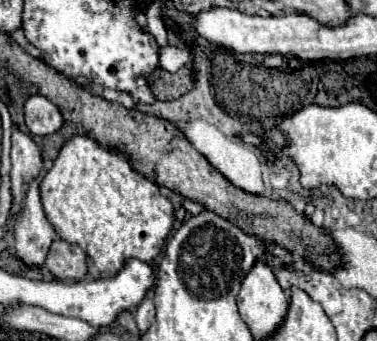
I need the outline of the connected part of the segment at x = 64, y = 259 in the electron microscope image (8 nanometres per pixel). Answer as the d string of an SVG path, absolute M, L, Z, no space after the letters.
M54 239L44 267L58 279L82 279L86 275L86 253L64 239Z

